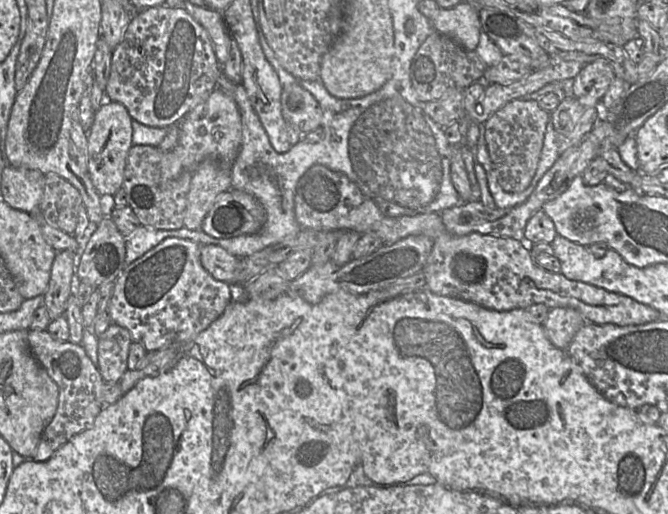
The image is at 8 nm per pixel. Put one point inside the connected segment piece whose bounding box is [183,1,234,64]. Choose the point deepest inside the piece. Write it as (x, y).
(212, 20)

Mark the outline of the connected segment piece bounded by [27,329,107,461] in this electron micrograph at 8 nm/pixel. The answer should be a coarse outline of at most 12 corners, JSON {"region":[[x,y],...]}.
{"region":[[28,329],[58,388],[33,460],[46,461],[103,409],[104,382],[80,344]]}

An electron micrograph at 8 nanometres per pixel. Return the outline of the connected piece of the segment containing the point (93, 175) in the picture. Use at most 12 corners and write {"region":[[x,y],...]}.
{"region":[[108,99],[87,132],[88,176],[112,198],[133,145],[132,118]]}

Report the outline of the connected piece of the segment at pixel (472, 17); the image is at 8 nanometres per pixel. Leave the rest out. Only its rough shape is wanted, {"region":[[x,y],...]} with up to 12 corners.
{"region":[[461,1],[440,7],[434,29],[475,51],[482,31],[478,11]]}

